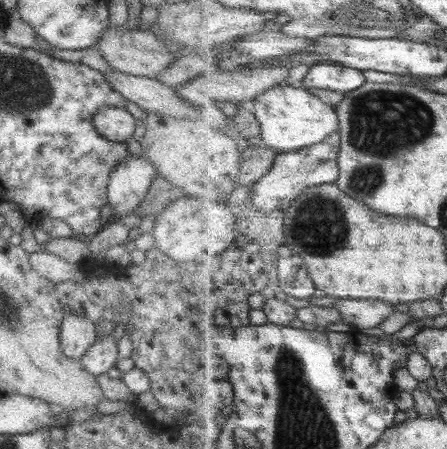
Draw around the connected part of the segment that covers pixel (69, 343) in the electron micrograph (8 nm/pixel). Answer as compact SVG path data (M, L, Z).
M66 312L59 335L60 351L68 358L80 359L97 339L96 332L97 324L86 315Z

